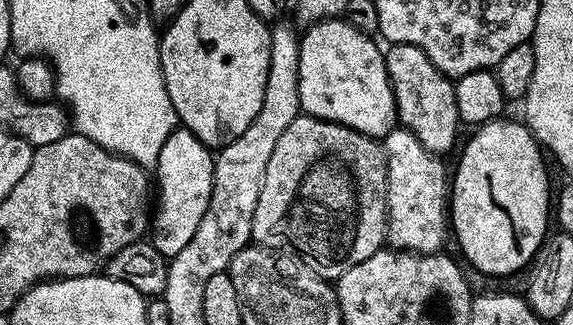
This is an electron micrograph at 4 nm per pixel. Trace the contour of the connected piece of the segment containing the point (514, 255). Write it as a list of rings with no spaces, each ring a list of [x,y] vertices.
[[[504,121],[485,122],[473,133],[476,135],[465,144],[464,151],[463,146],[459,151],[460,163],[450,182],[450,226],[456,229],[456,242],[461,252],[474,269],[501,276],[523,271],[523,266],[541,253],[549,233],[548,222],[550,226],[548,170],[544,167],[542,147],[523,121]]]

